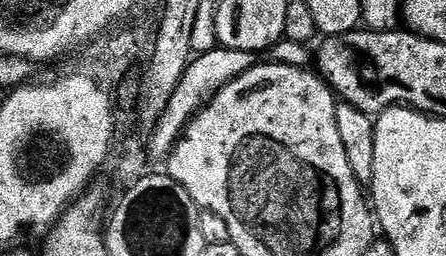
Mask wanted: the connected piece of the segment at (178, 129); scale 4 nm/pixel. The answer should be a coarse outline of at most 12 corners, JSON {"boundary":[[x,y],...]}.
{"boundary":[[215,47],[184,71],[148,153],[165,162],[188,123],[259,54]]}

